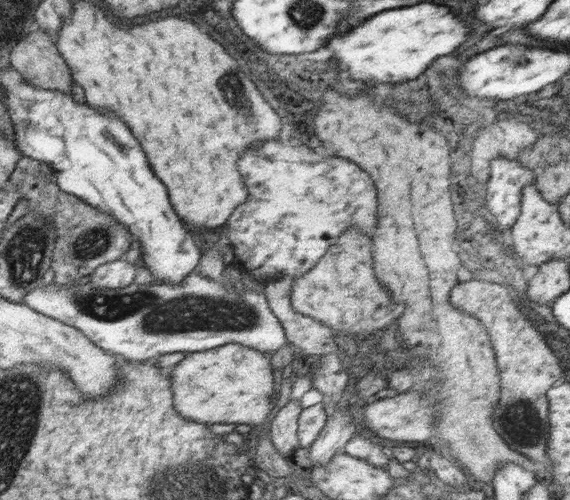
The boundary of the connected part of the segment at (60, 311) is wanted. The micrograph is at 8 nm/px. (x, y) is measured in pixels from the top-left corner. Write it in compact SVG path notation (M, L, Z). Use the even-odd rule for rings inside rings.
M196 271L191 272L180 284L133 283L120 289L97 287L92 283L73 285L74 281L68 281L64 285L53 282L47 286L37 286L35 290L28 292L24 303L47 317L77 328L99 348L129 361L147 361L149 358L171 352L201 352L231 343L271 355L288 346L289 342L286 332L267 302L267 285L258 282L263 291L244 290L243 293L236 293L235 288L227 288L220 281L207 278Z

